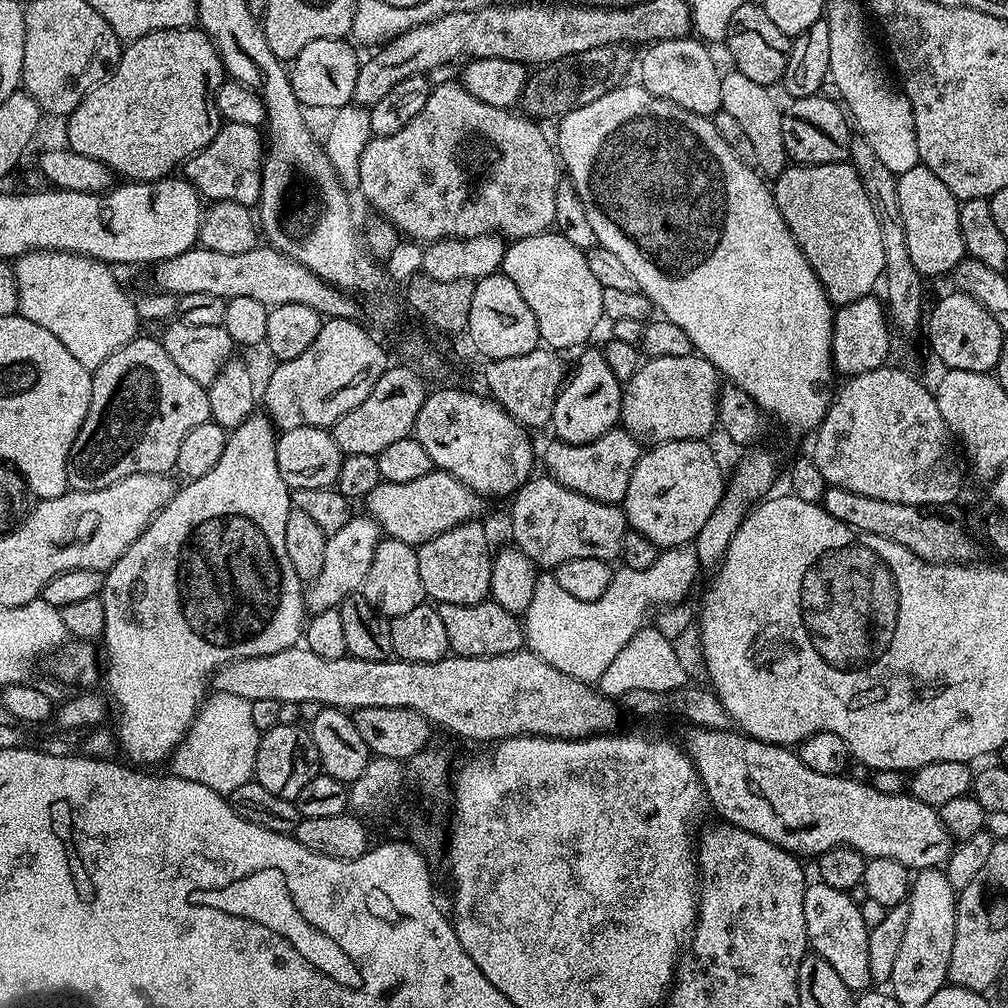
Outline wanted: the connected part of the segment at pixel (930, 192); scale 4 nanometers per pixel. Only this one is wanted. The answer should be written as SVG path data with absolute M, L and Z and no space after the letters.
M917 166L896 177L898 210L902 214L902 226L906 230L906 250L910 250L910 262L925 278L951 273L965 259L962 242L962 226L958 226L960 201L956 199L946 182L929 168Z

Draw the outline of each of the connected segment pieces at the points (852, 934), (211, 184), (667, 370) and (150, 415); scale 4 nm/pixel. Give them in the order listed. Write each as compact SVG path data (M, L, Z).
M819 882L809 883L804 889L804 909L806 910L806 934L811 951L821 956L853 994L859 994L873 983L870 974L870 929L862 922L860 905L851 901L849 893L834 890Z
M225 123L210 146L184 161L182 176L205 201L233 200L252 206L260 198L265 151L266 140L260 128Z
M705 356L645 359L622 388L620 424L641 445L665 444L671 440L704 440L718 424L716 398L722 377Z
M137 338L124 344L92 372L90 410L68 455L69 489L93 492L134 474L171 473L176 467L182 438L186 438L194 426L202 426L209 418L210 398L207 387L194 381L185 371L178 370L159 339Z

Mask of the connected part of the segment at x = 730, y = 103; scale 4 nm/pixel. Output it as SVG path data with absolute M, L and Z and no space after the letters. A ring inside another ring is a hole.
M735 70L725 71L720 77L722 82L721 109L726 114L731 114L743 127L744 133L750 137L754 149L754 167L761 176L775 178L784 173L790 161L786 144L782 142L782 118L784 113L781 105L776 105L776 100L771 96L765 85L753 82L746 78L746 74Z

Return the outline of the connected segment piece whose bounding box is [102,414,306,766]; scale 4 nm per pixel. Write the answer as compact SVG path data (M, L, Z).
M256 415L245 416L237 428L228 432L226 450L222 450L222 458L218 458L218 466L214 466L210 474L202 474L202 478L187 481L183 485L185 488L181 487L177 491L171 502L148 523L148 529L129 546L126 554L122 554L122 558L118 558L118 562L114 562L114 566L107 569L104 577L102 599L106 626L102 637L102 652L103 655L104 652L108 655L108 664L106 660L106 671L102 680L103 683L108 683L107 695L114 705L115 715L116 712L120 715L116 720L116 728L114 727L115 739L119 748L121 746L129 756L127 759L137 765L152 766L148 764L156 764L162 759L165 761L171 755L181 738L188 732L192 719L196 717L201 704L204 703L210 688L210 677L216 669L229 664L231 660L240 660L244 656L278 654L301 643L302 633L306 627L306 592L302 587L300 576L294 570L294 562L290 562L290 554L286 554L286 518L294 511L292 498L290 489L278 470L277 429L267 415Z

